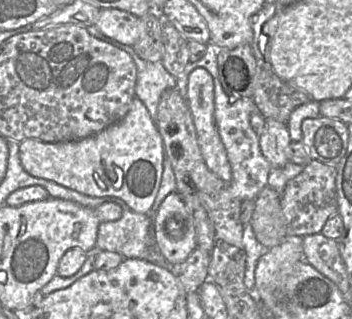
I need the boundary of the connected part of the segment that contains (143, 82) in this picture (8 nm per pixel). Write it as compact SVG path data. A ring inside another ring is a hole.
M96 26L86 28L93 37L124 50L133 58L137 68L135 97L143 102L151 117L155 120L160 99L166 90L176 87L176 77L164 68L161 61L147 62L137 56L133 46L121 44L105 36Z

